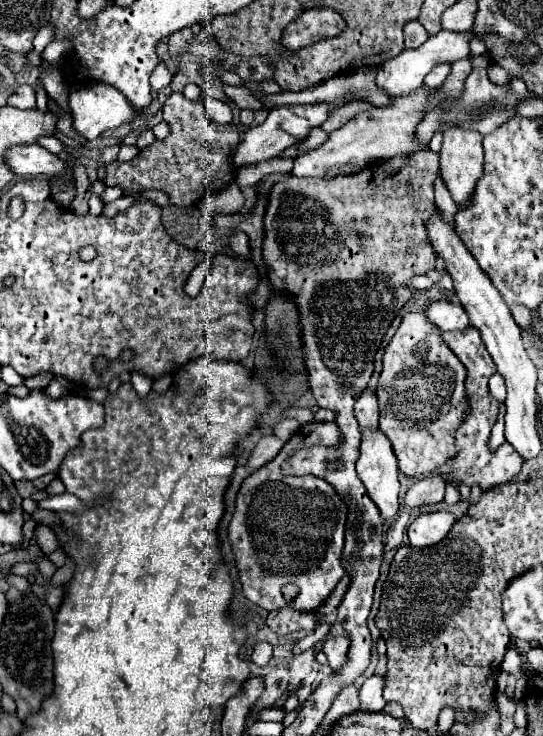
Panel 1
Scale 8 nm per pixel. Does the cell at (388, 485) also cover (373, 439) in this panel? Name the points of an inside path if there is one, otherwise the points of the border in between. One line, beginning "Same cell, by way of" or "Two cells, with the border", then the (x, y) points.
Same cell, by way of (387, 471)

